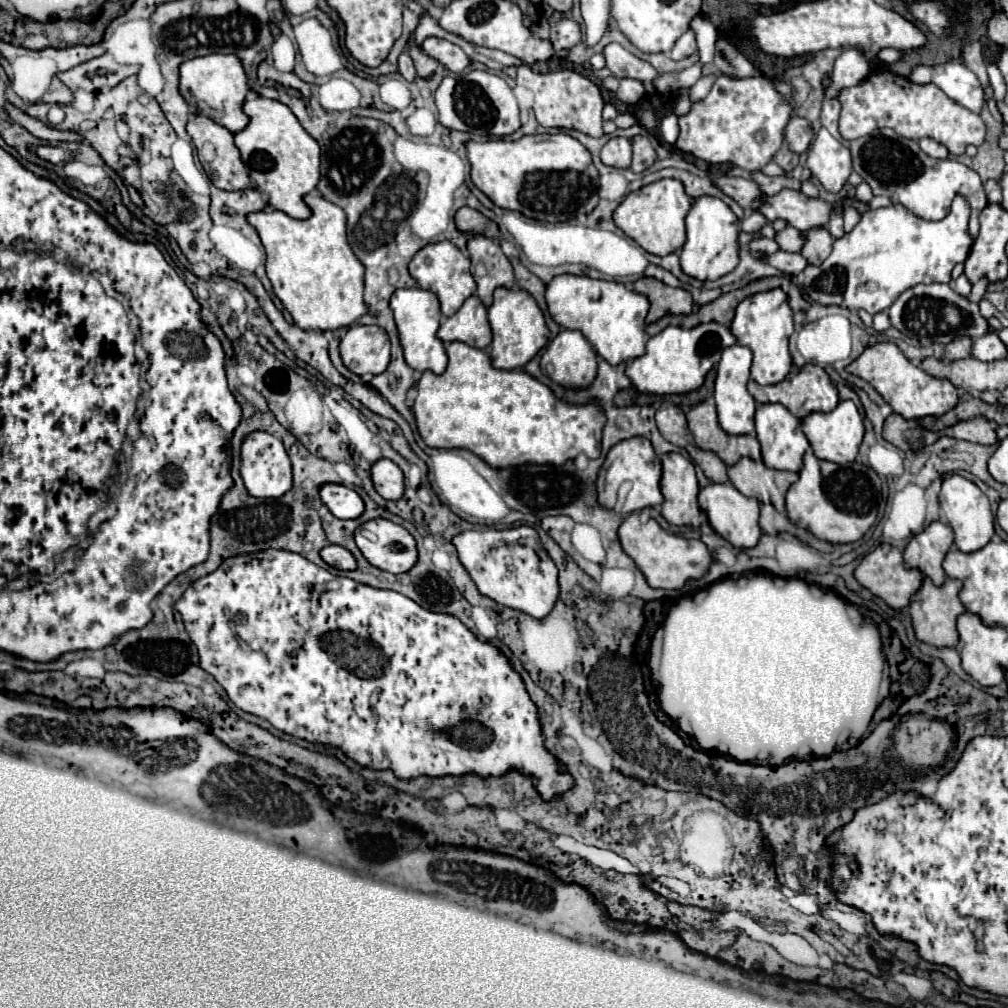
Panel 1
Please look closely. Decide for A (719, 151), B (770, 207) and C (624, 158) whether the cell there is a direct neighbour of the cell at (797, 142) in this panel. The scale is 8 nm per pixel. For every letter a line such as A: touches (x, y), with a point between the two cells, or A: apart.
A: touches (785, 126)
B: apart
C: apart

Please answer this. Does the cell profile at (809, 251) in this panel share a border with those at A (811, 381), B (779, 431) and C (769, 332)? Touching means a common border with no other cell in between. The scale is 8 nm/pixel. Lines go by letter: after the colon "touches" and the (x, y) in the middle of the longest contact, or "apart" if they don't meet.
A: apart
B: apart
C: apart

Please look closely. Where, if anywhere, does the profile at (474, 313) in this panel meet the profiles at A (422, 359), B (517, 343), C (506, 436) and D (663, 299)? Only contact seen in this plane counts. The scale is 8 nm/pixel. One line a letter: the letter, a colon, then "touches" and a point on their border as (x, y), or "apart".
A: touches (437, 330)
B: touches (489, 327)
C: touches (466, 344)
D: apart

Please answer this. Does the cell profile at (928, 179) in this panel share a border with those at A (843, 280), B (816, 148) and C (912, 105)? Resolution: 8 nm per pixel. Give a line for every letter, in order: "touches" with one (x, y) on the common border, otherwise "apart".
A: touches (944, 215)
B: touches (841, 143)
C: touches (868, 133)

